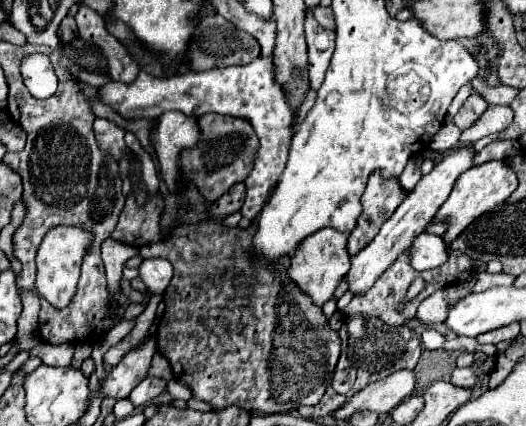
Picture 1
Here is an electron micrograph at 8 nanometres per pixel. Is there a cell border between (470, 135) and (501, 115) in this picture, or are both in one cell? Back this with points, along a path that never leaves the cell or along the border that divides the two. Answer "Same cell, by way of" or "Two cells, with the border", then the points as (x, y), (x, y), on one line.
Same cell, by way of (485, 125)

